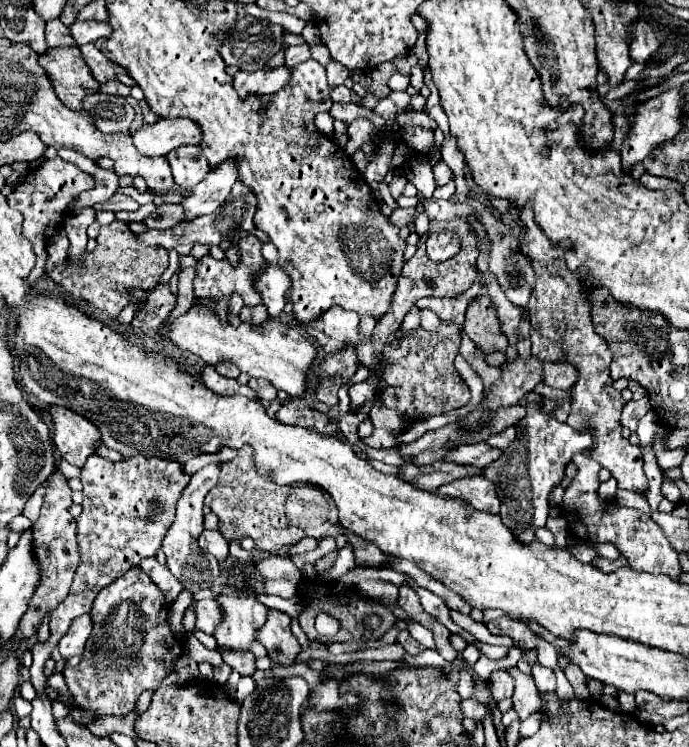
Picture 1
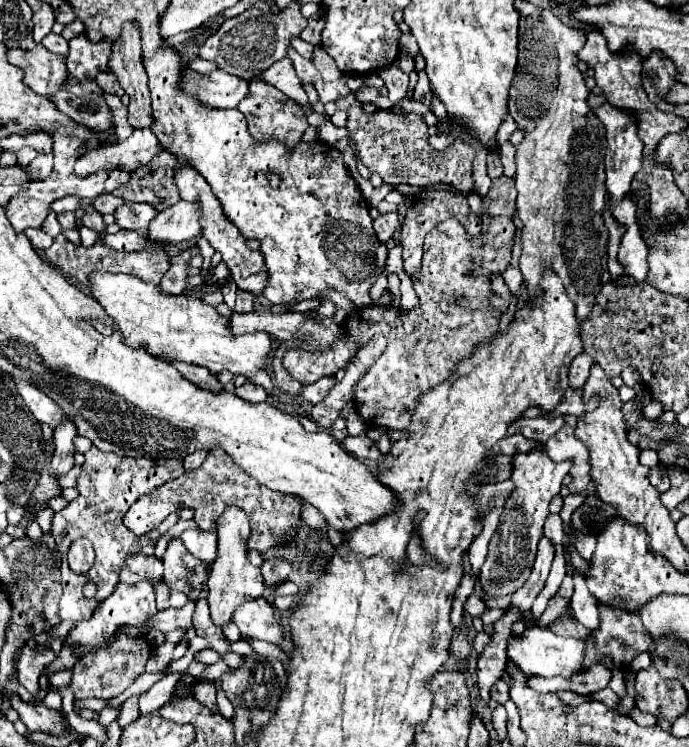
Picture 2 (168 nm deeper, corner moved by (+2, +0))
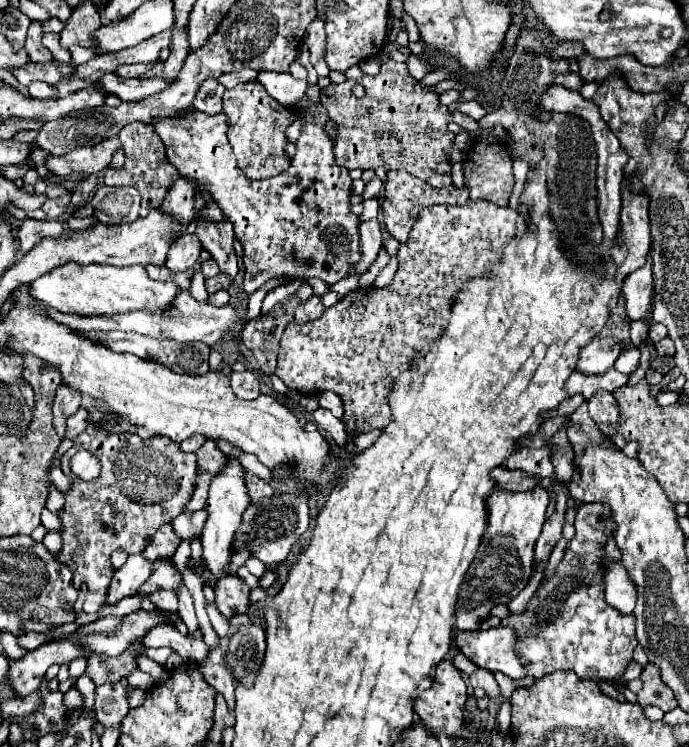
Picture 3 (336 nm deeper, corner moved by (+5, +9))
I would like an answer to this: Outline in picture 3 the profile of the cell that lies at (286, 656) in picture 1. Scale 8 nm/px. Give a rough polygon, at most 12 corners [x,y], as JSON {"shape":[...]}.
{"shape":[[226,576],[216,606],[226,618],[248,614],[250,588]]}

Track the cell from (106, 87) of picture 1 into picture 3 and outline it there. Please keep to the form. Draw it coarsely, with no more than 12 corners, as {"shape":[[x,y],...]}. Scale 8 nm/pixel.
{"shape":[[124,64],[116,68],[116,76],[140,78],[152,64]]}

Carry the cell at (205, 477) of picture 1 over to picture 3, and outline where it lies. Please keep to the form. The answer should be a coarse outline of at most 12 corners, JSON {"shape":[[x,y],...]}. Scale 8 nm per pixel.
{"shape":[[156,558],[138,594],[176,590],[182,574],[172,558]]}

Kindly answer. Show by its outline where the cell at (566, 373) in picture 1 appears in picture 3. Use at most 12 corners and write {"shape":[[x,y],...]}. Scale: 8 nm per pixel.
{"shape":[[596,338],[580,350],[576,370],[604,374],[620,348]]}

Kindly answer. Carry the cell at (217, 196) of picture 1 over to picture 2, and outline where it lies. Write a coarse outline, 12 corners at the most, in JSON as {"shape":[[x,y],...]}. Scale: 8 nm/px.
{"shape":[[179,201],[153,217],[147,239],[161,245],[201,233],[195,205]]}

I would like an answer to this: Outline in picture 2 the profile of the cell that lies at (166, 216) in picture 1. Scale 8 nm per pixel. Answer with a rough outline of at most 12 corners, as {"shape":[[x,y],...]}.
{"shape":[[123,203],[113,217],[121,229],[143,231],[155,217],[147,203]]}

